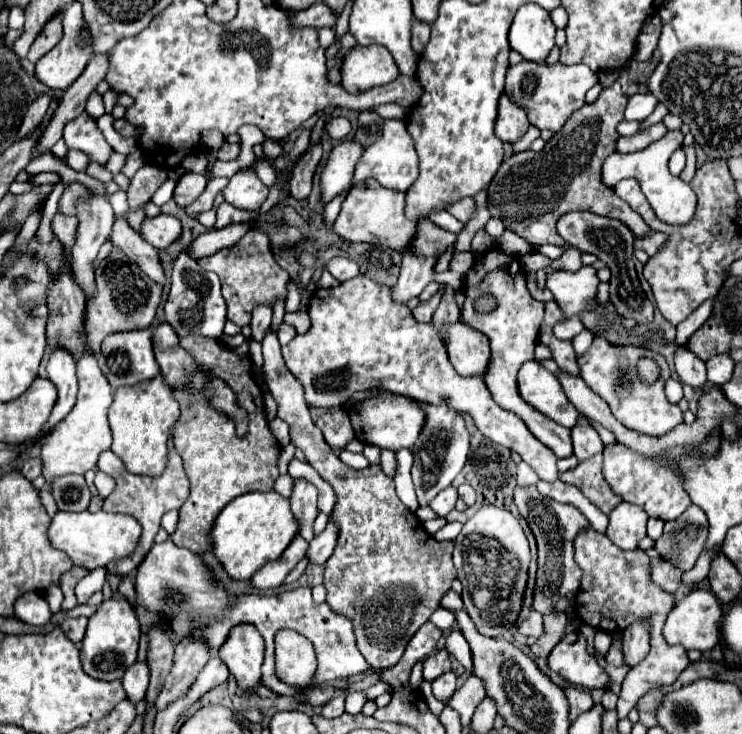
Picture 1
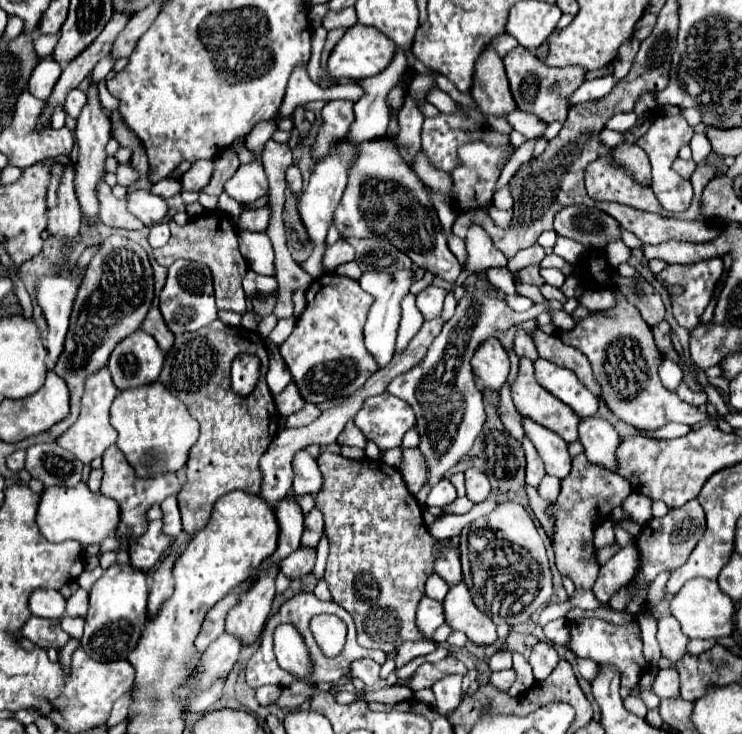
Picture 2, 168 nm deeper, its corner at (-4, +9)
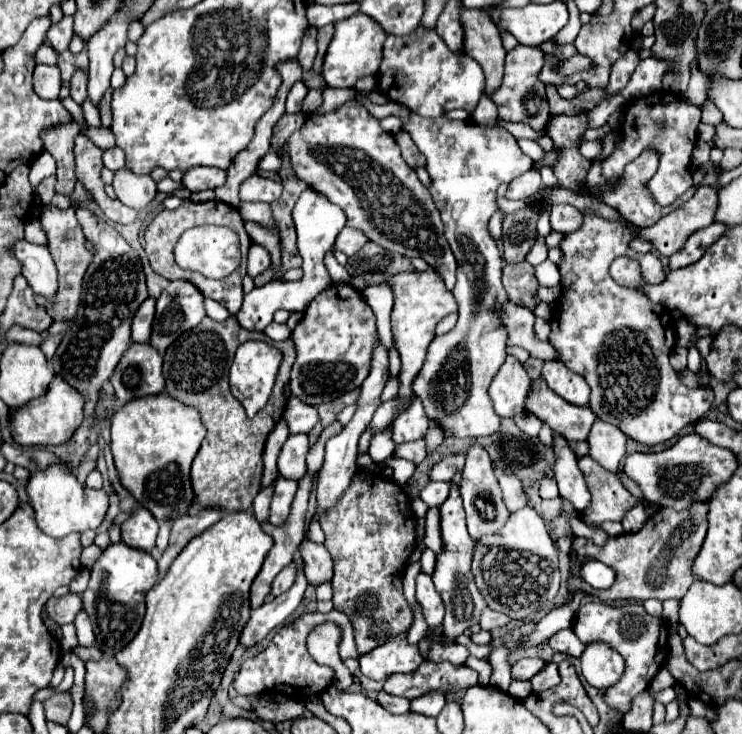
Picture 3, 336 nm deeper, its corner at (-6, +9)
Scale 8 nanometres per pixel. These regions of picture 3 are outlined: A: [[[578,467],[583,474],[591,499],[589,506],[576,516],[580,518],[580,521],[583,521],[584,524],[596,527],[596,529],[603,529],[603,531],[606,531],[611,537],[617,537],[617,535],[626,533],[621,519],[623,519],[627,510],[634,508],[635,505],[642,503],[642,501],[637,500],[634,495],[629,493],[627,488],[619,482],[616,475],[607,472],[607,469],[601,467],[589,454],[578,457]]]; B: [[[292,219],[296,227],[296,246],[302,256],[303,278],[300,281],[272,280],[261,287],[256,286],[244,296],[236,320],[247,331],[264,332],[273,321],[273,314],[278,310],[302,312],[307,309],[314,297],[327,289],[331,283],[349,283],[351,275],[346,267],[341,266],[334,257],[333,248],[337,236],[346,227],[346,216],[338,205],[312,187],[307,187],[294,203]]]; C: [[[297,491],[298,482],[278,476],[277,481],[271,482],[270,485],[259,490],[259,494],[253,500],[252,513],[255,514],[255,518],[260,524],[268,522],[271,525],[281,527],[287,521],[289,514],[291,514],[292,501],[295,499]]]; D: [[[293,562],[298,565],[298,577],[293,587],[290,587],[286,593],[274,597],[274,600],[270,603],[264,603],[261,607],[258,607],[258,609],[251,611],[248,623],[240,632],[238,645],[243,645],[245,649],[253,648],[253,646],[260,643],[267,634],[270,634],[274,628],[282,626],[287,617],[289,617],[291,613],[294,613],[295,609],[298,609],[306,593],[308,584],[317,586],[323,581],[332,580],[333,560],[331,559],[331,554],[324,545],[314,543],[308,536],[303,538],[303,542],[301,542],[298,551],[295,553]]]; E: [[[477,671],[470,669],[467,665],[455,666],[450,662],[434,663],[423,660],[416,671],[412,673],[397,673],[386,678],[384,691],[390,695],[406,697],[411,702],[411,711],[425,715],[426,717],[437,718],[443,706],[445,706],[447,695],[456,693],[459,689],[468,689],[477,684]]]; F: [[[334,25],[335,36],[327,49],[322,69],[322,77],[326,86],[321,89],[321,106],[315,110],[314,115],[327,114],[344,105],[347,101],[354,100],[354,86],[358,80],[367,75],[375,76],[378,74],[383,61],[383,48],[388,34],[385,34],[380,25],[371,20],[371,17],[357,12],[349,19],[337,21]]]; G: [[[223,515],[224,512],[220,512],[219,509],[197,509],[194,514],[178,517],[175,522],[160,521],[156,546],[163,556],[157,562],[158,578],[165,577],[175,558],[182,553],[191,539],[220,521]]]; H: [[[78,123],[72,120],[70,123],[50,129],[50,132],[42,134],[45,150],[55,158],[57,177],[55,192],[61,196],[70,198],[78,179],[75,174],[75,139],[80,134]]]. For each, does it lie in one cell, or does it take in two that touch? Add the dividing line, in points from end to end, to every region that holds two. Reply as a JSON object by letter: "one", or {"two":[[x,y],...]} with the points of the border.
{"A":{"two":[[620,522],[618,520],[605,520],[594,526]]},"B":{"two":[[332,248],[324,255],[322,262],[332,281]]},"C":{"two":[[274,482],[267,512],[268,521]]},"D":{"two":[[299,550],[303,563],[303,575],[308,583]]},"E":{"two":[[446,695],[441,691],[432,691],[410,700]]},"F":{"two":[[326,86],[340,87],[353,88]]},"G":{"two":[[173,521],[167,545],[162,553]]},"H":"one"}

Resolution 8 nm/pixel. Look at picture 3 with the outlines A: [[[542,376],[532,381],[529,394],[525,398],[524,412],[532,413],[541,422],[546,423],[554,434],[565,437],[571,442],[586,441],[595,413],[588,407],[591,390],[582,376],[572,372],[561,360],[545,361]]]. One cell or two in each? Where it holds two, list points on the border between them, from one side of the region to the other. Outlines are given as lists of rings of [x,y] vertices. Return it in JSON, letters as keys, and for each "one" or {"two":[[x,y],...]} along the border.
{"A":{"two":[[542,376],[546,384],[562,398],[573,404],[587,406]]}}

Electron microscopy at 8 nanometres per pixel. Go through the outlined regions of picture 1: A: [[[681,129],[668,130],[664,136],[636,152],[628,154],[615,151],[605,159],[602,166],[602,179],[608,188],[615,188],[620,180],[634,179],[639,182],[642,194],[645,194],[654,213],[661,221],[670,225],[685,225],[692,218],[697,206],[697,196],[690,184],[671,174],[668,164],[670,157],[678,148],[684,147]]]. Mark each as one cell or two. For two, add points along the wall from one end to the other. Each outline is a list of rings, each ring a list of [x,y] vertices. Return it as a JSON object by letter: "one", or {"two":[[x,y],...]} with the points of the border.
{"A":"one"}

